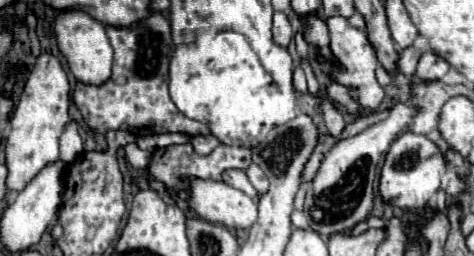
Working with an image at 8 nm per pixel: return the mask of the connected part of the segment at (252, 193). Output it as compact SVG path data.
M228 170L228 172L224 172L224 182L226 184L230 184L232 188L236 188L236 190L242 190L244 194L248 194L250 198L258 198L258 192L254 190L254 186L248 182L248 176L246 176L246 172L242 172L242 170Z

